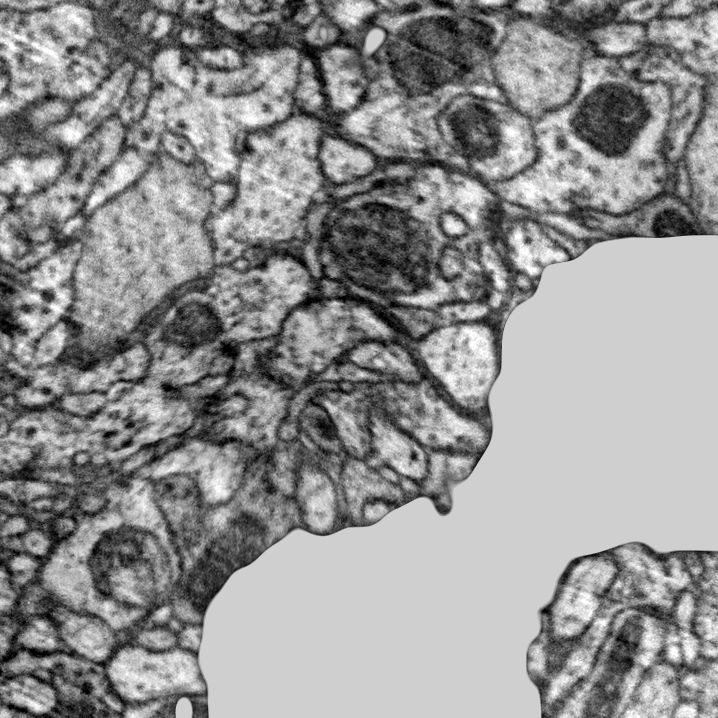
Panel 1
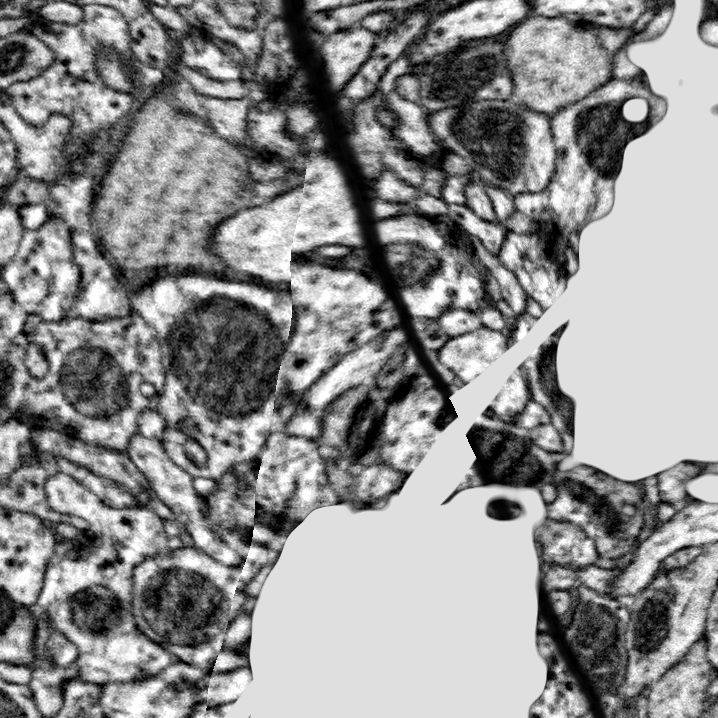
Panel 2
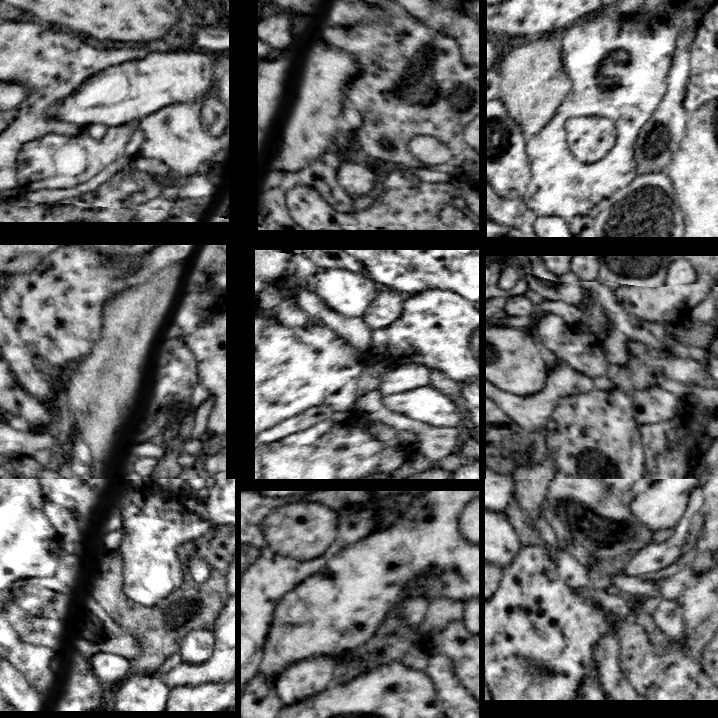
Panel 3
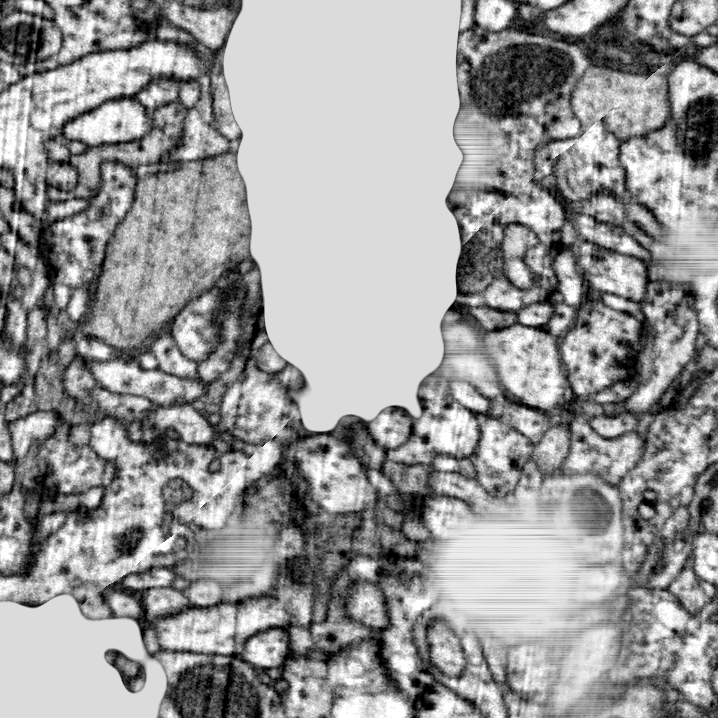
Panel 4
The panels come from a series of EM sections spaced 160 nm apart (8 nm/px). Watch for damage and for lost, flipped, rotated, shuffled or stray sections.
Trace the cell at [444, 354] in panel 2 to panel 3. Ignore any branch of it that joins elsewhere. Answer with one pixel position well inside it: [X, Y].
[508, 358]

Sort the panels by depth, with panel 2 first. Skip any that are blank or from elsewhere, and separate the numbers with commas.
2, 1, 4, 3

